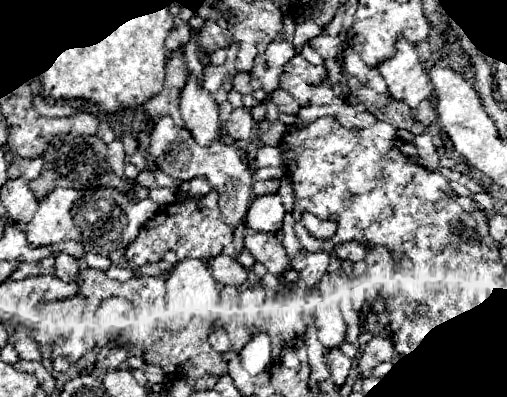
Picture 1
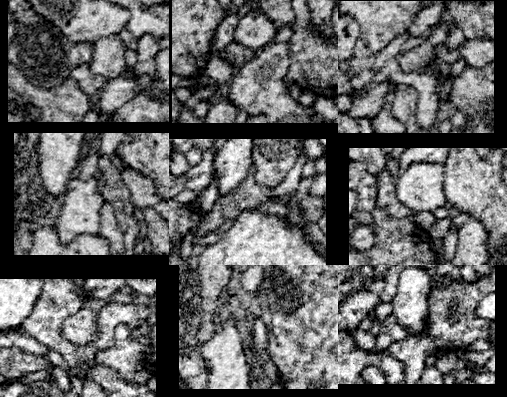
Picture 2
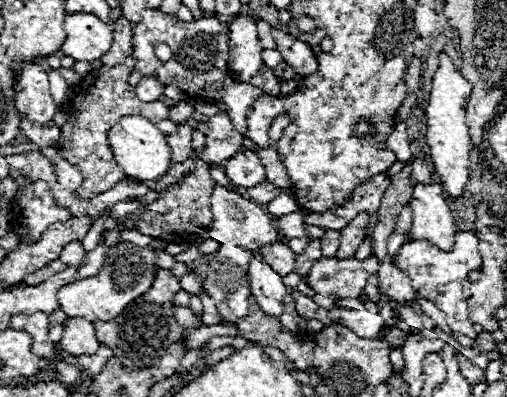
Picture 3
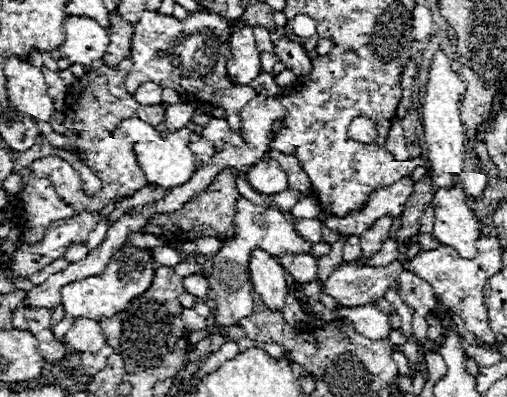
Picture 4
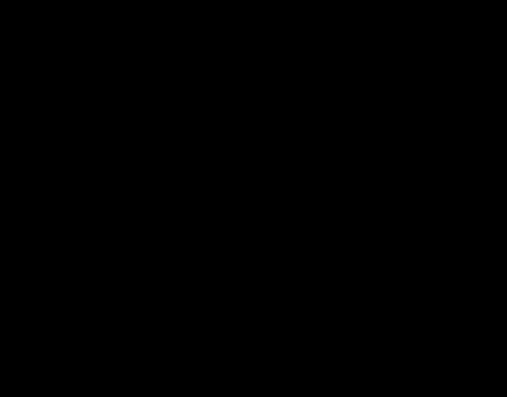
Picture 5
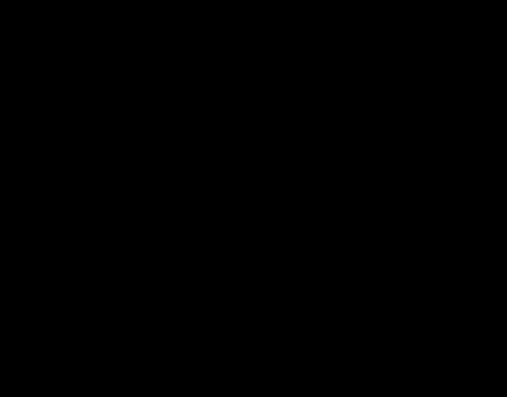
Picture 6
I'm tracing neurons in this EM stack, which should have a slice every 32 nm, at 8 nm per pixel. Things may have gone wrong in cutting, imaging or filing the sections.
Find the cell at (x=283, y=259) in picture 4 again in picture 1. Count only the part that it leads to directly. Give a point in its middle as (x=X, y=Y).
(x=241, y=124)

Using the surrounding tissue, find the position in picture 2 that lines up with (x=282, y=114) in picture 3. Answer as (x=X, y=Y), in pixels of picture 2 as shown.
(x=372, y=369)

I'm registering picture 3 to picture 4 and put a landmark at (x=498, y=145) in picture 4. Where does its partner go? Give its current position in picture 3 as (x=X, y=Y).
(x=501, y=143)

